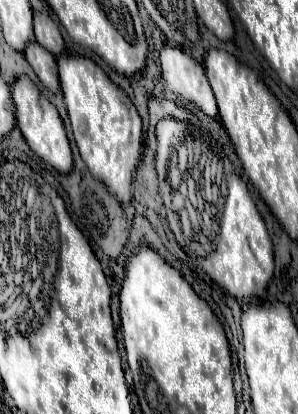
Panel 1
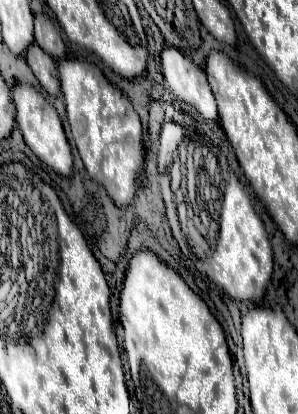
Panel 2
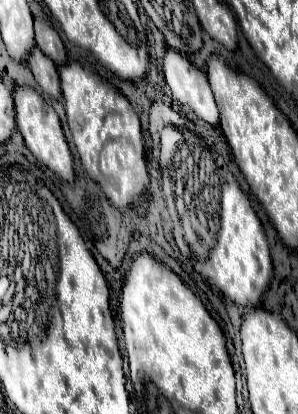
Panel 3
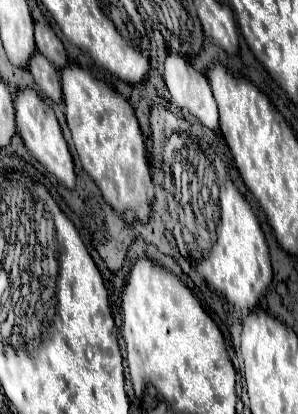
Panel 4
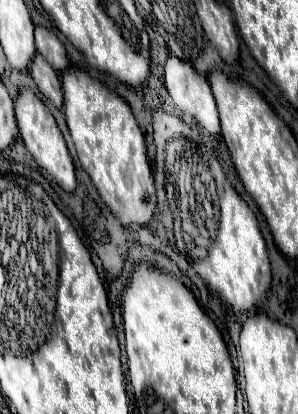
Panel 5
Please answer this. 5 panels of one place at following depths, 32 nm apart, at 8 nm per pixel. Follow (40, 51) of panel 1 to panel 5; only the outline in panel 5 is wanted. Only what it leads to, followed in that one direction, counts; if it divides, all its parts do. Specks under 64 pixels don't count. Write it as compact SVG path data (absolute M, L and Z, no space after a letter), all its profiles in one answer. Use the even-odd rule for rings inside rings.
M36 54L30 64L30 76L34 78L38 90L44 98L48 98L56 108L62 108L62 82L58 72L40 56Z

